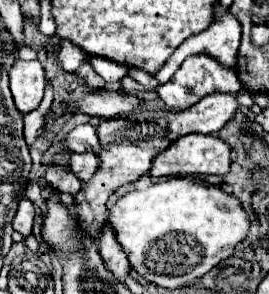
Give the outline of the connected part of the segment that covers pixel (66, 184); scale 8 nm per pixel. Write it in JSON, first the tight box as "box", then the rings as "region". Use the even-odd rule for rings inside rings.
{"box":[46,168,82,196],"region":[[[48,168],[46,180],[52,188],[56,188],[60,192],[68,192],[72,196],[76,192],[80,192],[80,188],[82,188],[82,182],[72,172],[62,172],[62,170],[56,170],[56,168]]]}

